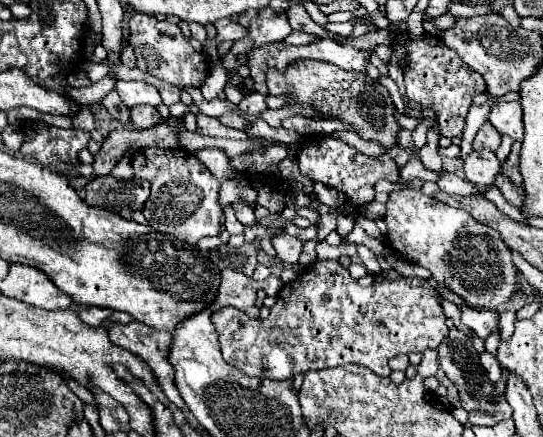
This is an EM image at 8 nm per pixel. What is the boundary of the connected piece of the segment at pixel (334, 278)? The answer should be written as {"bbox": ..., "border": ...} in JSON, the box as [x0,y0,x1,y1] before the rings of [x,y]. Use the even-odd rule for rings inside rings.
{"bbox":[211,260,449,380],"border":[[[317,260],[315,264],[303,268],[293,282],[281,288],[269,318],[253,320],[233,306],[223,306],[211,316],[211,322],[219,334],[223,358],[247,376],[291,380],[309,370],[334,368],[347,362],[359,362],[379,376],[389,376],[389,360],[393,356],[437,348],[449,334],[445,314],[435,294],[437,290],[421,278],[389,280],[383,274],[367,274],[355,280],[351,278],[349,268],[345,268],[339,260]]]}

